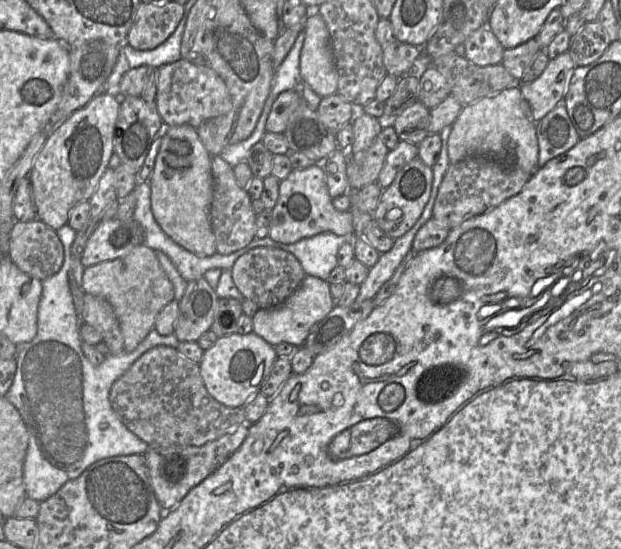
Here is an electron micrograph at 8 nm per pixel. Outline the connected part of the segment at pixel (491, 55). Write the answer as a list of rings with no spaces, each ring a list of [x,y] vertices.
[[[488,27],[473,32],[464,42],[465,57],[478,66],[500,64],[505,48]]]

